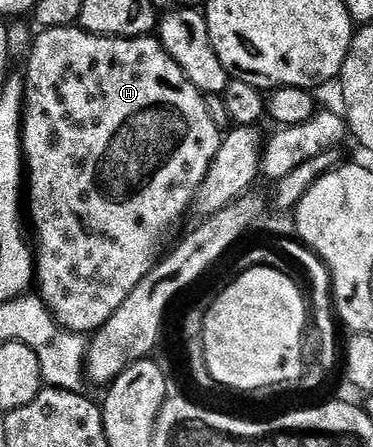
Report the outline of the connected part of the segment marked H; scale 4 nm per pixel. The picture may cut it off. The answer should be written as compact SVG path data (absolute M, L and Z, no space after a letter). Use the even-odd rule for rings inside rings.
M81 26L44 28L33 37L28 49L28 55L25 59L26 58L26 72L24 71L26 102L22 113L22 155L24 157L24 172L28 177L28 204L30 200L30 212L34 215L34 232L38 235L38 244L36 240L36 288L42 297L42 301L48 306L48 310L52 315L54 315L54 321L60 326L64 326L69 332L93 334L104 326L104 322L108 322L108 318L112 318L112 314L116 314L116 310L124 302L124 298L128 298L128 294L132 294L132 290L136 290L136 286L140 281L142 281L144 277L154 269L154 265L158 263L164 252L162 243L165 242L166 235L181 222L182 215L184 215L186 211L191 211L198 187L204 182L205 176L208 174L209 166L213 159L216 158L217 151L221 148L224 132L223 129L218 129L218 124L214 121L214 116L210 113L209 106L206 105L207 97L196 86L192 86L192 82L186 77L184 70L180 70L180 66L172 58L172 54L168 54L168 50L164 50L162 41L158 39L157 35L97 36L95 32L88 32Z

